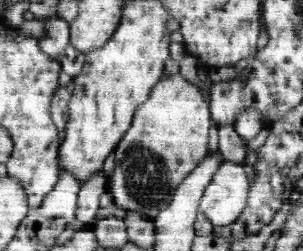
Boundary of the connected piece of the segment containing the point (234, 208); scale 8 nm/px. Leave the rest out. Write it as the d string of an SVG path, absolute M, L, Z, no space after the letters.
M225 159L212 171L199 201L199 209L215 226L234 223L244 211L250 187L247 171L245 163Z

